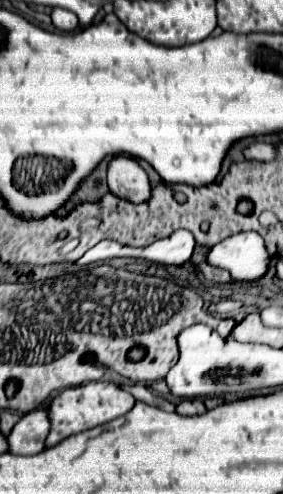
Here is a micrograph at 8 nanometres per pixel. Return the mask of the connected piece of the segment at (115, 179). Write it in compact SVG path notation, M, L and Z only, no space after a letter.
M113 157L107 171L109 191L129 203L145 203L153 195L147 173L131 157Z

